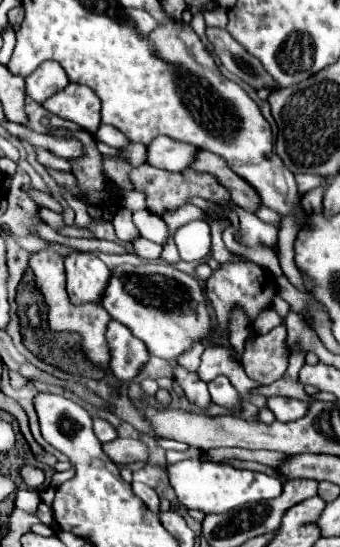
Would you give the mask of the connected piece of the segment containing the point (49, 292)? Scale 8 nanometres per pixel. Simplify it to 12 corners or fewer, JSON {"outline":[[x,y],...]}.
{"outline":[[37,252],[29,266],[49,304],[51,330],[81,334],[83,352],[107,368],[107,310],[67,298],[63,258]]}

